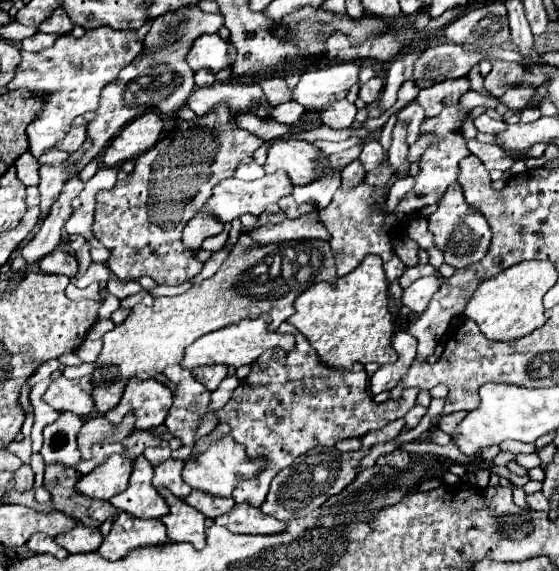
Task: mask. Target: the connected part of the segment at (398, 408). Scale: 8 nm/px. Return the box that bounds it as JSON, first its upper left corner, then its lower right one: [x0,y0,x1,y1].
[214,323,418,507]

